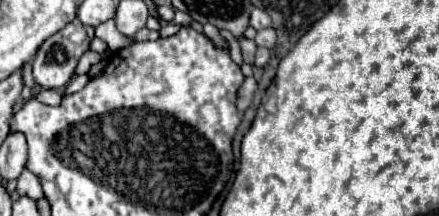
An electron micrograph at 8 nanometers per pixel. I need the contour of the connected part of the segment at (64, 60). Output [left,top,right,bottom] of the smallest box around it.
[32,18,88,88]

